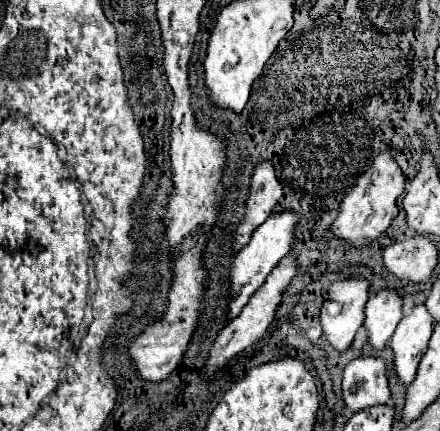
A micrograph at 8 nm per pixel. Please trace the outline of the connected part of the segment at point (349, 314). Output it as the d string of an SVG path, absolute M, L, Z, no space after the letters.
M365 277L339 279L329 287L329 299L325 299L321 307L321 325L327 341L337 351L345 351L363 325L369 293L371 283Z

